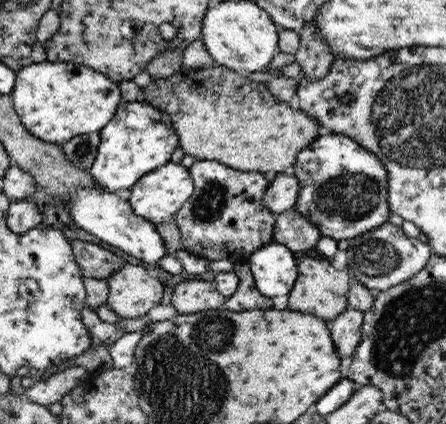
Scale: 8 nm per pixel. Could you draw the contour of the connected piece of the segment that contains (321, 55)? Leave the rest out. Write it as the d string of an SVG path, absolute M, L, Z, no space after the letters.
M305 24L299 35L299 51L294 56L302 68L302 77L307 81L323 81L323 77L331 71L334 55L329 51L327 43L323 43L315 33L315 24Z

